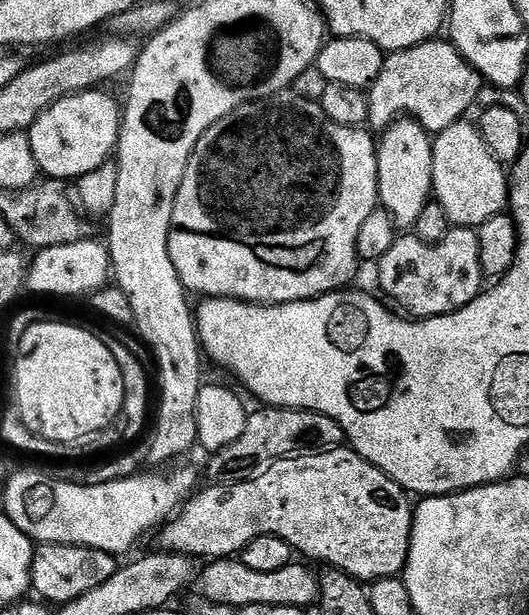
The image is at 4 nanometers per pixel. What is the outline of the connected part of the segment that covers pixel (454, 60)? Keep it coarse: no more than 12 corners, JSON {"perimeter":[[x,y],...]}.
{"perimeter":[[447,38],[387,53],[367,123],[430,134],[469,115],[482,78]]}

